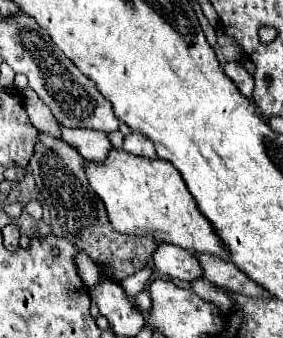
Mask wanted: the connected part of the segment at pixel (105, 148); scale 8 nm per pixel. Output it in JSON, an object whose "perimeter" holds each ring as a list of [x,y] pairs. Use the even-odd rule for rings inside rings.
{"perimeter":[[[62,126],[62,140],[72,144],[86,162],[104,162],[112,150],[112,144],[106,134],[84,130],[84,128],[64,128]]]}

